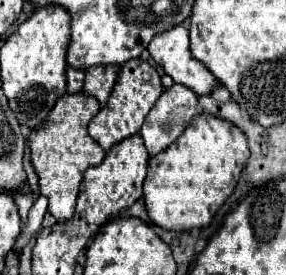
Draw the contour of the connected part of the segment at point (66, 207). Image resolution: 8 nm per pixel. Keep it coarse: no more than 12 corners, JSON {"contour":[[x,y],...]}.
{"contour":[[64,95],[30,133],[48,211],[74,215],[78,187],[104,149],[88,135],[98,99]]}

